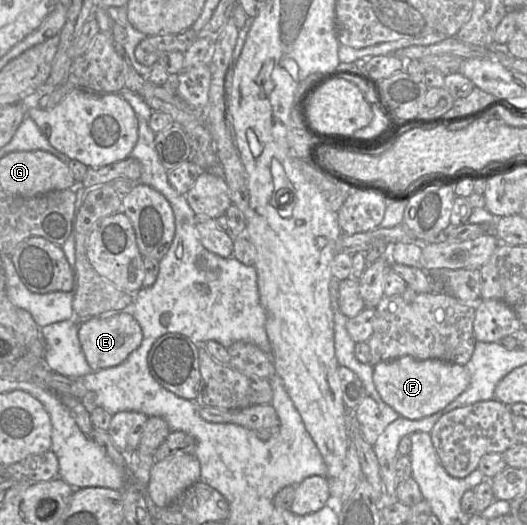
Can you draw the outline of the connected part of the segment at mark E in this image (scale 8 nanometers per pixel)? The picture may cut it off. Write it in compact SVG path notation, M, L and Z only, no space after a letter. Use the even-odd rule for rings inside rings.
M120 312L107 318L91 318L79 324L78 338L88 365L92 371L97 371L121 364L139 347L143 333L131 313Z

